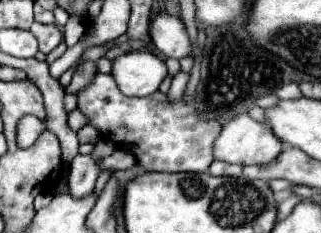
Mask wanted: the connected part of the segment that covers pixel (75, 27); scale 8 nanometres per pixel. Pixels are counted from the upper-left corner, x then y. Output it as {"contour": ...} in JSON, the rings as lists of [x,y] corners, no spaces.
{"contour":[[[70,16],[63,28],[63,40],[67,47],[74,46],[86,31],[82,19],[77,16]]]}

